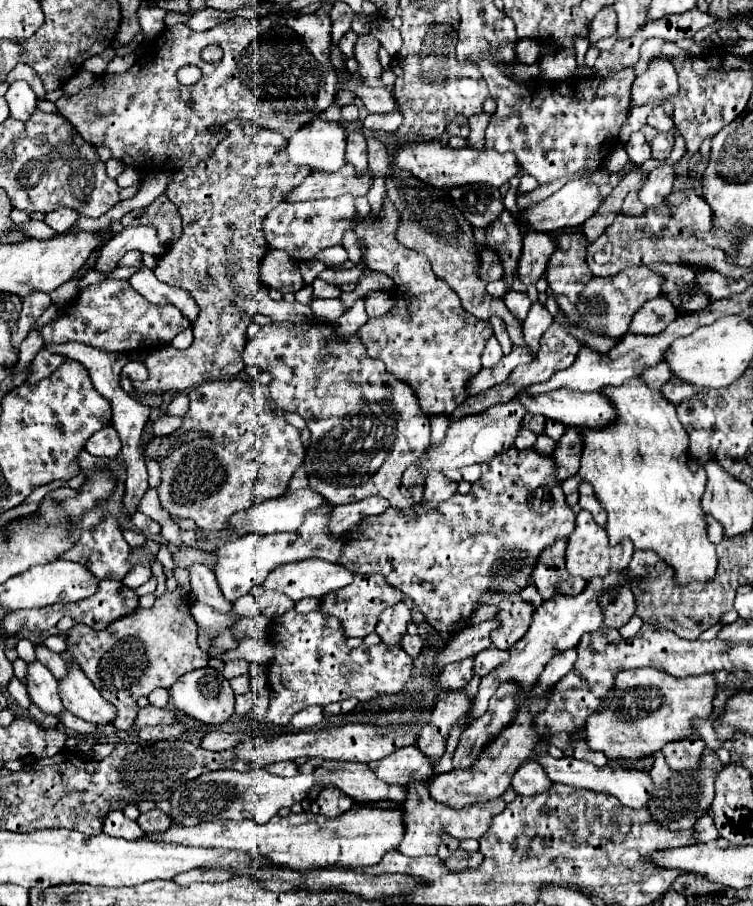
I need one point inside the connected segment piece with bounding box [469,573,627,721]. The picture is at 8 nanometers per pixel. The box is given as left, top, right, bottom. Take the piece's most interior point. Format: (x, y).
(558, 624)

